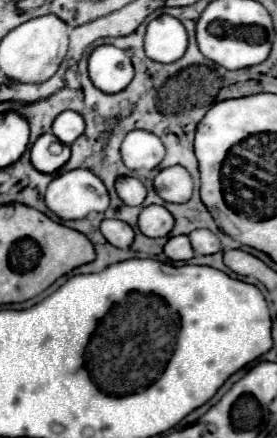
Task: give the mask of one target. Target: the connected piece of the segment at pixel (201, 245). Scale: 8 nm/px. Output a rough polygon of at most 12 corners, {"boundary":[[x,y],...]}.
{"boundary":[[193,230],[189,240],[195,254],[221,250],[211,230]]}

